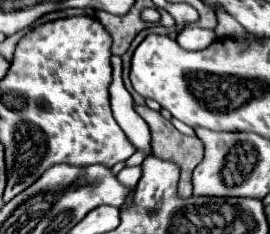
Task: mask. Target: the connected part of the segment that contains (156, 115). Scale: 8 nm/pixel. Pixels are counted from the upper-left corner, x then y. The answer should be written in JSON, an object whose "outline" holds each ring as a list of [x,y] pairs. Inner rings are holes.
{"outline":[[[136,106],[136,112],[150,126],[152,156],[178,164],[182,170],[178,194],[182,198],[192,196],[192,170],[196,168],[196,164],[202,160],[202,154],[204,154],[204,146],[200,138],[196,136],[190,138],[180,134],[160,112],[150,110],[148,106]]]}

